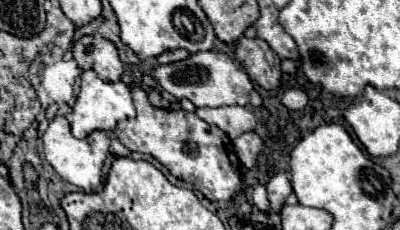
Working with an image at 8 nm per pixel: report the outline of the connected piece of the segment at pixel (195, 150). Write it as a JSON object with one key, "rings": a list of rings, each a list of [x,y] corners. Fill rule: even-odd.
{"rings":[[[138,84],[132,88],[132,96],[136,116],[118,122],[114,128],[114,134],[128,150],[154,156],[172,176],[192,184],[212,202],[226,202],[240,190],[240,160],[234,154],[232,140],[220,128],[210,126],[196,114],[184,110],[172,112],[166,108],[152,108],[146,90]]]}

